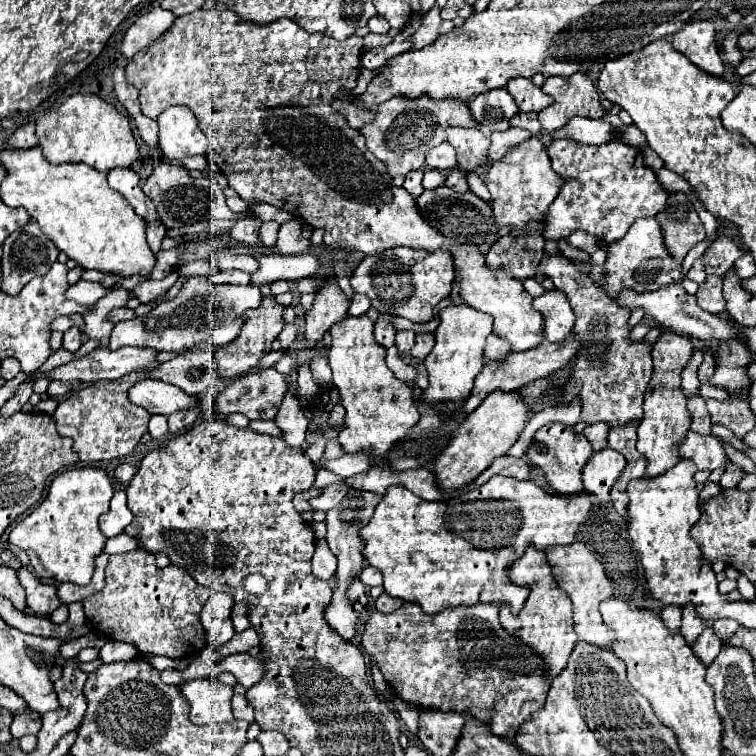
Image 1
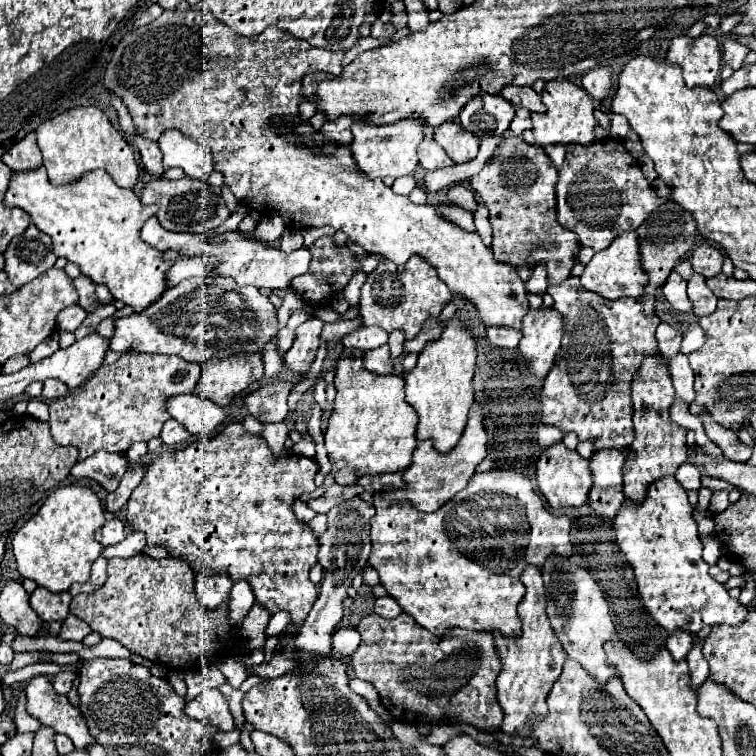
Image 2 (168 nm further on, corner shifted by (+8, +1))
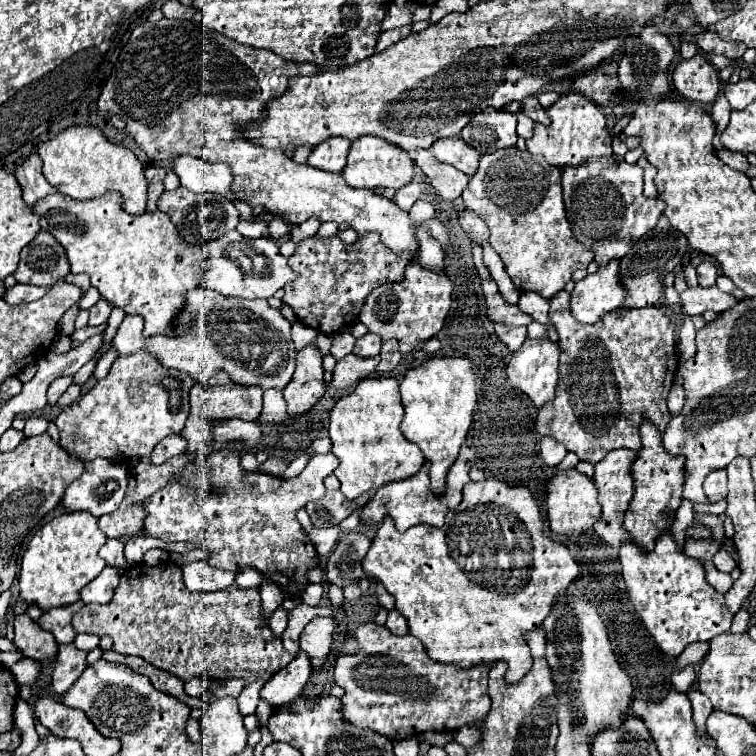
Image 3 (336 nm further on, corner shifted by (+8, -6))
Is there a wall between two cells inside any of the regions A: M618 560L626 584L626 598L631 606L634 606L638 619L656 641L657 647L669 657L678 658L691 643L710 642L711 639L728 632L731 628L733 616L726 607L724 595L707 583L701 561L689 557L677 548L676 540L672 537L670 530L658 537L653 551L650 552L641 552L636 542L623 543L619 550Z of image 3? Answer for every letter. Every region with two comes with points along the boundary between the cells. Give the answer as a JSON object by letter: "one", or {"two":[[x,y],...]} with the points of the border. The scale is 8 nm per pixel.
{"A":"one"}

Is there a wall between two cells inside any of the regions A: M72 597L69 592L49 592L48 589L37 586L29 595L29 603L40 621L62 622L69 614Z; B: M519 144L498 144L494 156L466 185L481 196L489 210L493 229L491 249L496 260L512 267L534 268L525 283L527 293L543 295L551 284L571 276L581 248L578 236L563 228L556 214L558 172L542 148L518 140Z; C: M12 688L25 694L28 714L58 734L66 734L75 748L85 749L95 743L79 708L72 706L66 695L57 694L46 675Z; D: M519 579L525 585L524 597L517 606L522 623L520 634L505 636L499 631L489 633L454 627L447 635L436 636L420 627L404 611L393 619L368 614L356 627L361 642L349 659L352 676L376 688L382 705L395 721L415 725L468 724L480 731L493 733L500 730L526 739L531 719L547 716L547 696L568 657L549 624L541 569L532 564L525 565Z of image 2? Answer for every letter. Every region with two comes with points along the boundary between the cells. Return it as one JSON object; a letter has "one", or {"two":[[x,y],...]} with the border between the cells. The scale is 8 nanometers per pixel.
{"A":"one","B":{"two":[[532,266],[541,263],[544,265],[549,284]]},"C":"one","D":{"two":[[492,633],[496,654],[500,659],[495,687],[496,698],[503,712],[501,730]]}}

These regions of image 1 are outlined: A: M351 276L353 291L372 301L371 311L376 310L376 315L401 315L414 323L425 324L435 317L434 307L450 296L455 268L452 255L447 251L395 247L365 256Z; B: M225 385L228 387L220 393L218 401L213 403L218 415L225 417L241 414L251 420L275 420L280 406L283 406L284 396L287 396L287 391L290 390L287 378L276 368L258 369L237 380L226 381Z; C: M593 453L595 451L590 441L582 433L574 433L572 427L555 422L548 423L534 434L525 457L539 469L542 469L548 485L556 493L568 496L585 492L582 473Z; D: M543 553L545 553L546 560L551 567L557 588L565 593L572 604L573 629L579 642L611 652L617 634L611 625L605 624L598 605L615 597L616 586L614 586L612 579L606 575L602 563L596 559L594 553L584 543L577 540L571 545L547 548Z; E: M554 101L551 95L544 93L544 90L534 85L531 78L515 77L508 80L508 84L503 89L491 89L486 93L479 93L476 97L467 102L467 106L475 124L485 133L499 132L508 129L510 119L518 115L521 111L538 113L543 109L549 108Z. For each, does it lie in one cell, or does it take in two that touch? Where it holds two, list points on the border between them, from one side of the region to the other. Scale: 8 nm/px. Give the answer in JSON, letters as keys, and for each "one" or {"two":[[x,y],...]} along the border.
{"A":"one","B":"one","C":"one","D":"one","E":{"two":[[505,87],[505,90],[521,110]]}}

